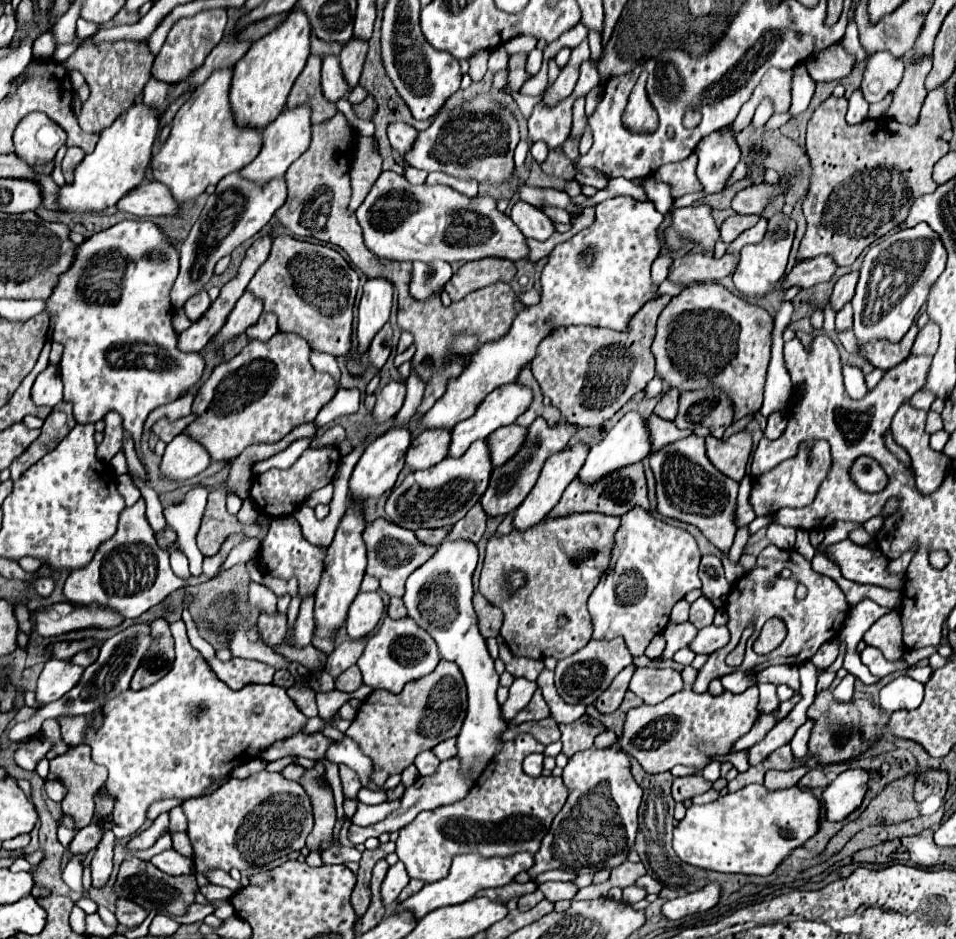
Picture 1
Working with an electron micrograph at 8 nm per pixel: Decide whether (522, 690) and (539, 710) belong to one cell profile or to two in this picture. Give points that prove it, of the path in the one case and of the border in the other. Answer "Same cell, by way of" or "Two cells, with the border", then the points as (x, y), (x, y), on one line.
Two cells, with the border (514, 719), (528, 706), (528, 703), (530, 703), (532, 697), (534, 696), (534, 693), (538, 689)

